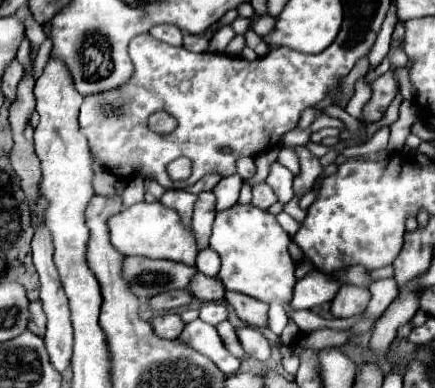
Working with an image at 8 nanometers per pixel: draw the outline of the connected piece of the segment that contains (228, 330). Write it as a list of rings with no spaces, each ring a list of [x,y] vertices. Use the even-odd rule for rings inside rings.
[[[222,321],[222,323],[218,323],[216,329],[218,329],[218,335],[220,335],[220,339],[224,341],[226,349],[242,361],[242,359],[244,359],[244,351],[242,351],[242,347],[240,347],[240,343],[238,343],[236,329],[230,325],[230,321]]]

